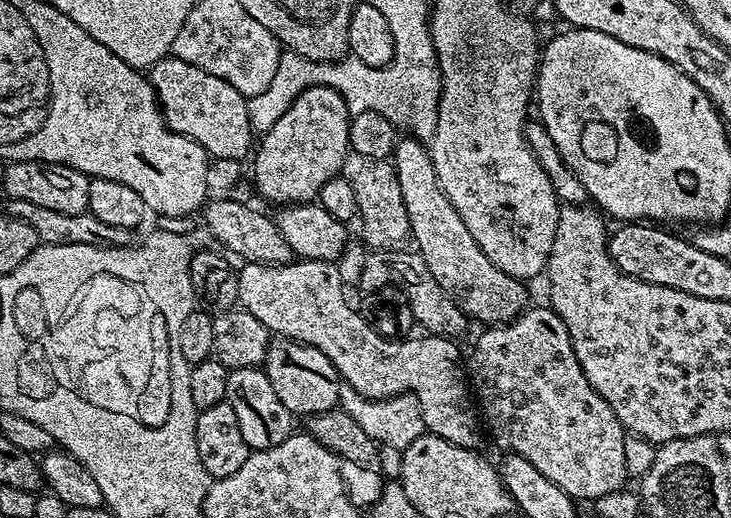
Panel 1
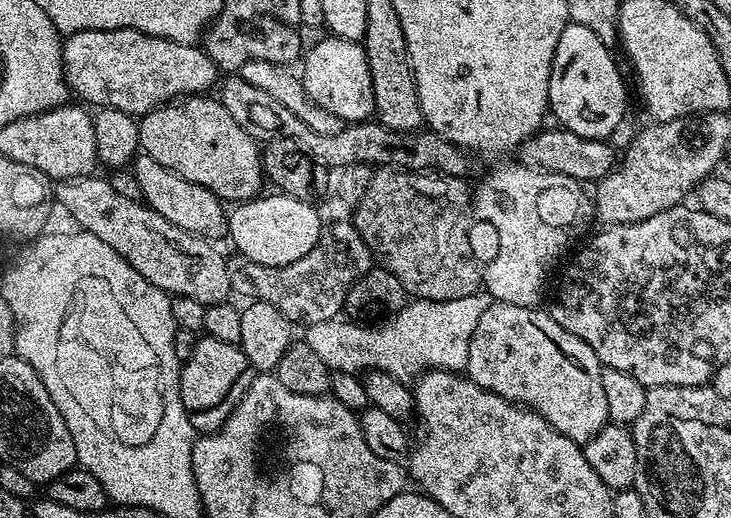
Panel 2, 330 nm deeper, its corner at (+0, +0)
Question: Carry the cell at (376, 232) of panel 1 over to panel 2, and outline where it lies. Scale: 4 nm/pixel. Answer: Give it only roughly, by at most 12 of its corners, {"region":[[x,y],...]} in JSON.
{"region":[[380,166],[354,207],[375,263],[418,300],[481,287],[452,208],[462,176]]}

